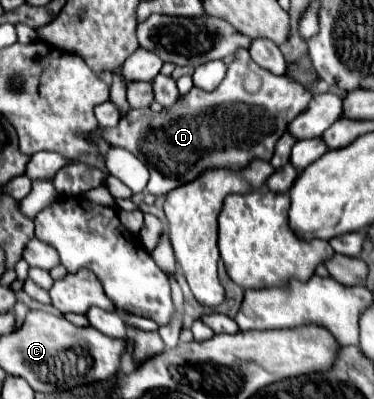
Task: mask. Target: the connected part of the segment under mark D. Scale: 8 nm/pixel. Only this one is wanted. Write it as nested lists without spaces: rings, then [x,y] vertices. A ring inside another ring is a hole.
[[[237,49],[237,57],[229,63],[227,75],[215,91],[207,93],[193,87],[187,95],[181,95],[173,107],[163,109],[161,113],[153,113],[151,109],[131,109],[117,127],[103,131],[103,137],[137,155],[151,173],[147,191],[153,195],[165,195],[171,189],[193,181],[211,167],[239,171],[255,157],[269,161],[277,139],[287,131],[289,121],[305,111],[311,97],[311,91],[299,81],[287,75],[277,77],[267,69],[261,69],[249,57],[247,49]],[[249,71],[259,75],[261,85],[257,91],[245,87]],[[113,133],[127,135],[119,135],[115,143],[111,137]]]

